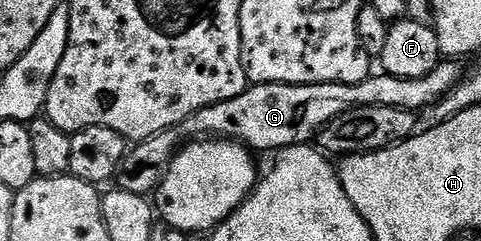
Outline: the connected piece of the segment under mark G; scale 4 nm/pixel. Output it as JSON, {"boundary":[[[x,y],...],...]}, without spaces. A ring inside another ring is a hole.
{"boundary":[[[454,59],[439,60],[437,67],[428,71],[428,75],[420,75],[420,79],[400,79],[379,72],[377,75],[365,77],[360,83],[251,84],[243,93],[236,95],[236,99],[212,103],[212,107],[196,111],[196,115],[184,119],[163,133],[137,142],[120,163],[116,178],[117,188],[143,195],[153,194],[179,148],[199,139],[236,141],[251,151],[257,149],[277,151],[313,142],[318,130],[332,119],[344,115],[344,111],[373,105],[411,111],[431,109],[462,82],[464,69],[458,65],[461,64]]]}

